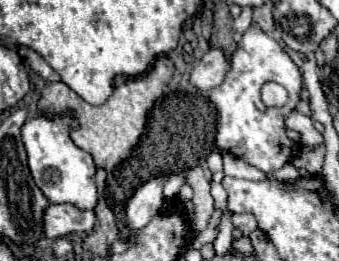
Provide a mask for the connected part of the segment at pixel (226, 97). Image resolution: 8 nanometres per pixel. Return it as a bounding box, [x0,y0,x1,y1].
[210,26,300,172]

